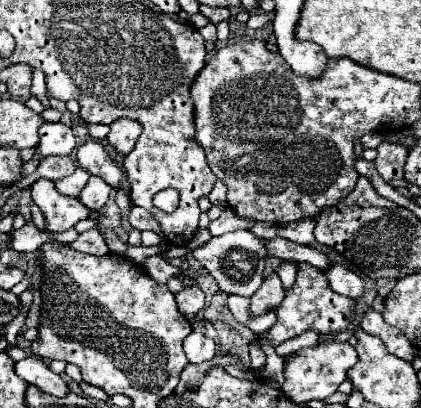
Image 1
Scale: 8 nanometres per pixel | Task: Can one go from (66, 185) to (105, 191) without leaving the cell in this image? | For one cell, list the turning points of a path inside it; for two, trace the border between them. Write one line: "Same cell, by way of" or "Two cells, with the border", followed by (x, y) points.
Two cells, with the border (79, 197), (81, 195), (81, 192), (83, 191), (83, 188), (85, 187), (85, 184), (87, 184), (87, 182), (89, 181), (90, 175)

